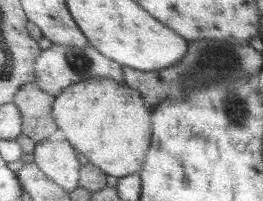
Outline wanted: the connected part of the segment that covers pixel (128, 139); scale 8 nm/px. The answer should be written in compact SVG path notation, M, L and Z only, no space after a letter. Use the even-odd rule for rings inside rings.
M98 76L85 82L72 84L56 96L53 107L58 127L64 132L66 139L83 154L90 163L98 166L108 175L115 176L119 180L123 177L139 173L147 152L151 148L151 112L145 108L145 100L139 96L139 91L118 80Z

